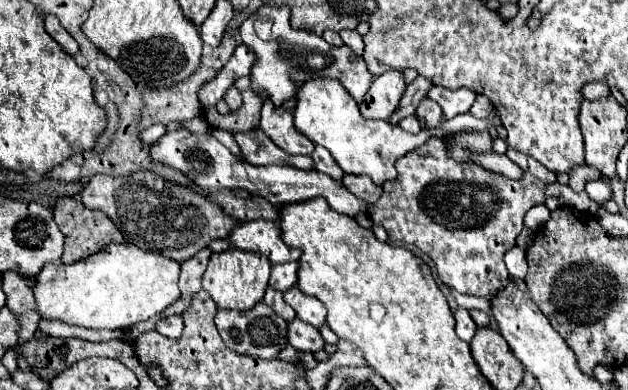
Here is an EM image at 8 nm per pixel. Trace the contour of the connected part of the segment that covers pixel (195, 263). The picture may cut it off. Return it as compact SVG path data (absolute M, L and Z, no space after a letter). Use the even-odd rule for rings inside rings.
M203 250L203 252L195 254L195 258L191 258L189 262L185 260L185 262L181 264L181 280L179 280L181 298L179 298L175 304L171 304L171 308L167 308L163 314L159 314L159 316L155 316L155 318L151 318L151 320L139 322L141 334L153 330L155 324L161 322L161 320L165 320L167 316L181 314L181 312L187 308L187 304L191 304L193 296L201 290L201 276L203 276L203 272L205 272L205 268L207 268L209 256L211 256L211 252L209 252L209 250Z

